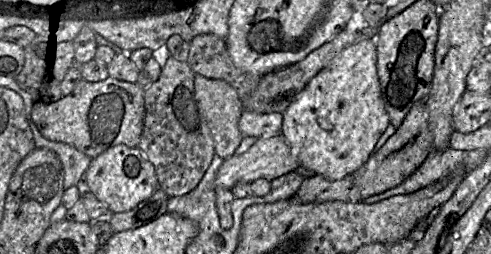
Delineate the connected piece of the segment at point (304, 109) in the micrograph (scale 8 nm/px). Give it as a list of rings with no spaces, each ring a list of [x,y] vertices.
[[[364,39],[343,49],[313,77],[283,113],[280,134],[288,142],[298,164],[329,180],[353,174],[374,153],[374,147],[390,124],[377,74],[375,39]]]

